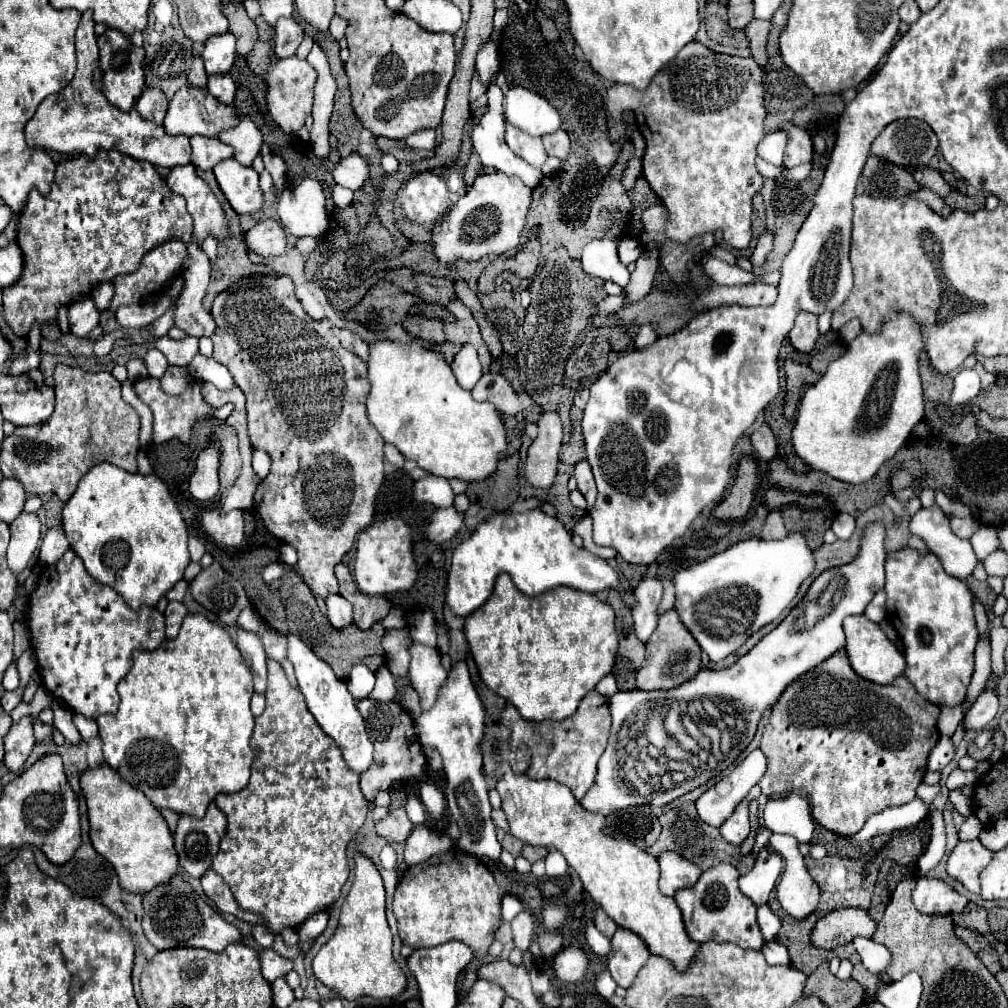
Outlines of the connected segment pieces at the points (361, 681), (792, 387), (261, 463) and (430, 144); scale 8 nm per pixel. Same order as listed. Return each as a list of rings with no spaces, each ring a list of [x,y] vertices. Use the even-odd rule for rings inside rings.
[[[355,664],[347,678],[347,688],[353,694],[353,698],[361,700],[369,696],[373,686],[375,686],[375,674],[365,664]]]
[[[791,360],[785,362],[785,374],[787,374],[787,396],[785,396],[785,416],[793,418],[799,396],[801,396],[801,386],[803,384],[813,384],[819,380],[819,374],[811,370],[807,364],[795,364]]]
[[[253,448],[253,470],[259,478],[265,478],[271,470],[271,456],[261,448]]]
[[[421,130],[421,132],[409,136],[409,138],[403,140],[403,142],[405,142],[407,146],[411,146],[411,148],[433,150],[437,144],[436,133],[435,130]]]

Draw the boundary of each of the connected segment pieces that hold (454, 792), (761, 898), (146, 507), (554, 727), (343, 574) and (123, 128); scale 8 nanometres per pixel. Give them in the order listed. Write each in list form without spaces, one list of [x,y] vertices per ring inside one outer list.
[[[461,660],[449,672],[449,682],[445,684],[445,690],[441,690],[441,702],[435,706],[435,710],[423,712],[419,718],[415,718],[415,734],[423,746],[427,744],[435,746],[435,750],[443,758],[443,772],[447,780],[447,786],[445,786],[447,808],[461,830],[457,848],[475,858],[499,860],[501,844],[495,834],[497,826],[491,818],[487,780],[483,774],[483,758],[479,750],[483,728],[485,728],[483,704],[469,678],[467,664],[465,660]]]
[[[761,850],[757,856],[755,866],[751,868],[751,872],[747,872],[745,876],[739,878],[739,888],[741,892],[753,900],[755,906],[763,906],[769,900],[771,890],[777,886],[779,874],[781,874],[781,858],[775,852],[769,850]]]
[[[99,462],[81,478],[75,494],[63,508],[63,528],[71,548],[83,560],[87,572],[95,582],[111,586],[125,604],[133,610],[145,606],[155,606],[161,596],[165,596],[175,582],[183,578],[187,568],[189,550],[187,550],[187,526],[181,518],[175,500],[169,494],[169,488],[155,474],[131,474],[121,470],[115,464]]]
[[[591,690],[581,700],[581,704],[575,712],[575,718],[569,716],[561,722],[525,720],[523,716],[517,714],[517,710],[511,704],[507,704],[501,710],[501,718],[497,724],[511,730],[511,738],[509,738],[511,748],[517,748],[517,744],[525,744],[531,750],[531,762],[527,768],[529,778],[533,778],[533,780],[549,778],[559,784],[565,784],[571,788],[575,798],[581,800],[587,794],[587,790],[595,784],[597,762],[607,748],[607,738],[609,738],[609,730],[611,730],[609,698],[601,696],[597,690]]]
[[[343,562],[335,566],[335,576],[339,580],[339,594],[353,604],[355,626],[359,626],[363,630],[371,628],[375,622],[381,622],[389,614],[391,604],[383,596],[363,594],[355,584],[353,574],[349,572],[349,568]]]
[[[85,10],[79,20],[79,28],[75,34],[77,48],[77,70],[73,80],[59,90],[57,94],[47,96],[33,118],[25,124],[25,138],[31,148],[53,150],[59,154],[85,154],[95,158],[101,150],[117,150],[125,156],[147,160],[153,166],[173,168],[177,164],[191,164],[191,144],[187,136],[169,136],[163,126],[155,122],[145,122],[137,110],[121,112],[113,104],[109,104],[103,92],[93,88],[93,70],[97,66],[99,50],[93,32],[93,14]]]

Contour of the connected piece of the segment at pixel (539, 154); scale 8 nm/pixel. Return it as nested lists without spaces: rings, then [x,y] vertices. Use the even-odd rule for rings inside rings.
[[[507,124],[507,134],[505,134],[505,140],[507,140],[507,146],[517,154],[521,156],[529,166],[541,170],[545,160],[547,160],[547,154],[545,154],[545,148],[543,148],[543,142],[541,138],[537,136],[529,136],[521,130],[517,130],[515,126],[509,126]]]

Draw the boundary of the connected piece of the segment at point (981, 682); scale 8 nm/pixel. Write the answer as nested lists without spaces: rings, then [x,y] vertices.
[[[985,632],[979,638],[977,650],[975,650],[975,674],[973,674],[973,680],[967,690],[967,698],[965,698],[967,708],[985,690],[985,684],[991,676],[993,676],[993,672],[991,672],[991,640],[989,640],[989,632]]]

